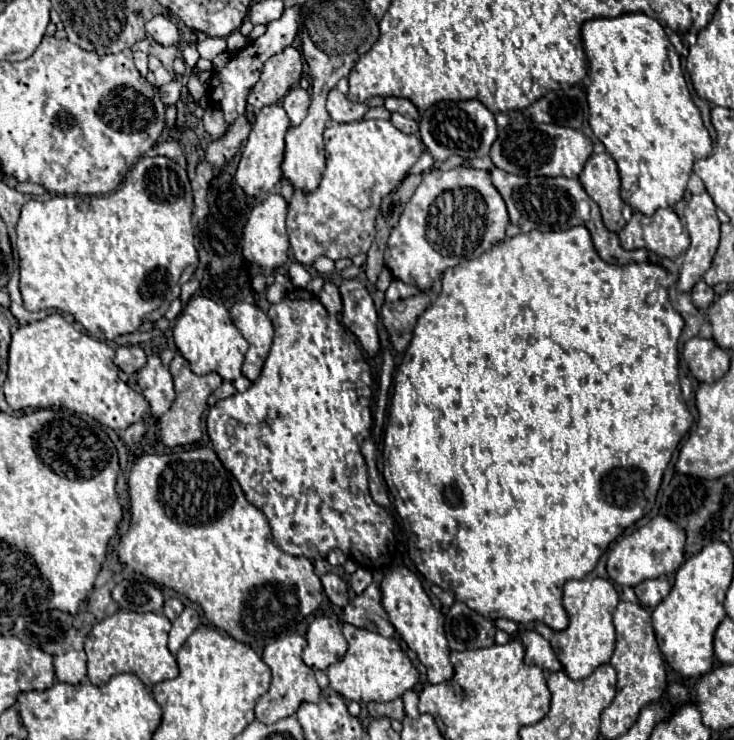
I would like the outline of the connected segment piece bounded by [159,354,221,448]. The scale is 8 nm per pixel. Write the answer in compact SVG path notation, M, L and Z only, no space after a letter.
M175 354L175 358L169 364L169 372L175 380L175 392L177 398L173 402L173 406L169 408L169 412L165 412L159 420L159 430L161 430L161 440L165 446L173 448L173 446L185 446L185 444L193 444L201 438L201 418L203 412L207 410L207 398L209 394L221 386L221 376L216 372L211 372L205 376L197 376L191 372L187 360L181 354Z

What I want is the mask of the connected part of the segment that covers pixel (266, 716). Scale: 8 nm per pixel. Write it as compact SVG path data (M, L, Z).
M285 633L273 639L263 650L261 658L271 668L271 688L257 700L255 718L263 724L275 724L281 718L287 718L297 712L303 702L317 702L319 700L319 686L315 680L313 670L301 660L301 652L307 646L307 640L297 633Z

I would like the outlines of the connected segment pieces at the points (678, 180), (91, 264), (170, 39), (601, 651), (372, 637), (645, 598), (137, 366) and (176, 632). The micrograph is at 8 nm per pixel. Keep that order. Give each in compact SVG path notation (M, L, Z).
M637 12L621 14L617 18L587 20L581 28L581 36L585 36L583 46L591 80L587 88L589 126L619 166L621 198L645 216L651 216L657 208L677 204L685 194L693 164L711 154L713 140L701 120L699 108L691 100L679 56L669 44L663 26L655 18Z
M145 156L141 158L131 172L127 174L125 184L107 194L107 196L73 196L73 195L55 195L51 200L29 200L23 210L21 218L17 222L17 250L19 250L19 288L23 296L23 304L27 310L43 310L43 308L55 308L59 312L71 314L79 324L87 328L87 332L99 340L113 342L123 334L137 332L145 320L157 320L161 318L169 304L179 298L181 284L189 282L193 278L197 268L197 250L195 247L194 227L191 224L193 216L193 192L191 184L187 178L187 170L179 166L173 160L167 160L165 156Z
M155 16L145 24L145 28L147 28L147 34L153 36L155 42L159 42L161 46L175 46L179 42L177 26L165 16Z
M585 578L585 580L569 580L563 586L563 608L569 616L569 626L561 632L567 638L557 638L555 630L547 626L535 626L535 630L549 640L553 646L565 674L571 680L587 678L597 666L607 664L611 660L615 648L615 628L613 628L613 610L617 608L619 596L613 584L605 578Z
M343 624L343 636L349 648L345 656L339 662L331 664L325 672L329 676L329 686L337 690L345 700L389 702L403 696L403 692L411 690L419 682L419 672L395 638L383 638L381 634L351 624Z
M655 578L655 580L645 580L641 584L635 586L635 594L641 606L645 608L655 608L667 594L669 594L671 586L667 582L667 578Z
M119 346L115 364L127 374L135 374L137 370L141 370L147 364L147 356L139 346Z
M185 608L173 622L173 628L169 630L169 650L171 654L175 654L183 642L189 638L189 634L199 628L199 614L193 608Z

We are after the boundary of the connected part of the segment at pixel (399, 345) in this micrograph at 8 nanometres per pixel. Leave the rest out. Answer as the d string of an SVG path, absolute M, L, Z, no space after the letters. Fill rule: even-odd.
M415 294L407 300L397 302L385 302L381 308L381 320L389 334L389 340L397 352L403 352L409 342L415 328L415 322L419 314L431 304L429 294Z

